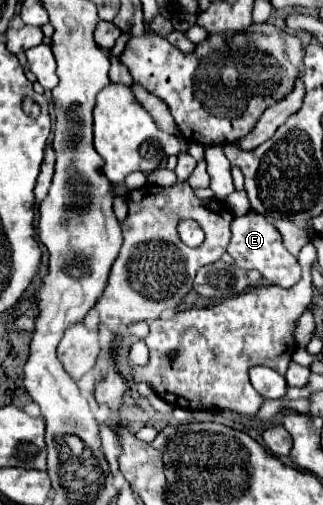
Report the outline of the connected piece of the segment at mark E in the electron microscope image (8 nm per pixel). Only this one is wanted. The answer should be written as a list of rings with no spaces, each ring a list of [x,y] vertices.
[[[251,210],[245,216],[233,218],[231,234],[233,236],[227,246],[227,252],[231,254],[231,258],[239,268],[255,268],[263,274],[263,278],[281,288],[291,288],[295,282],[301,280],[301,266],[297,258],[287,252],[287,248],[281,242],[281,234],[265,216]]]

